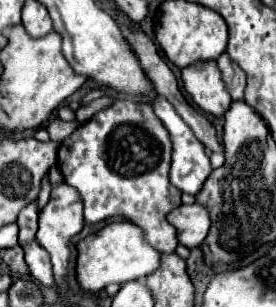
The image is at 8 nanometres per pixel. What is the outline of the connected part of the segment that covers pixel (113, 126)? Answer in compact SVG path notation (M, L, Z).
M115 100L113 106L97 112L67 138L59 170L63 180L79 192L87 224L125 216L143 228L147 242L155 250L167 254L175 252L179 242L177 230L165 218L173 208L181 206L181 192L169 184L171 152L171 136L149 104Z

